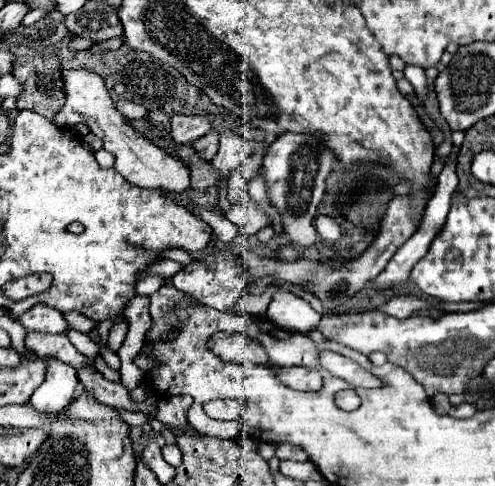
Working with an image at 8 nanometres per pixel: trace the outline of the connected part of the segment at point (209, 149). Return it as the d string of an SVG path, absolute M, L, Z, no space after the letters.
M212 131L212 133L196 139L196 141L192 143L192 147L196 147L196 153L200 155L200 159L210 161L210 159L216 155L216 151L218 151L218 133Z

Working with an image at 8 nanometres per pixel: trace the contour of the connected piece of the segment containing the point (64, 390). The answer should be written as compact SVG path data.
M46 357L46 363L46 379L32 393L30 407L44 415L56 415L74 399L74 393L78 389L78 377L70 365L58 361L56 357Z

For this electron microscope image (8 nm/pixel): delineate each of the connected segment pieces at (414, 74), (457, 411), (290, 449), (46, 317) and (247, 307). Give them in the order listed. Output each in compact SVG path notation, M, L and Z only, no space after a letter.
M406 65L406 67L404 67L404 75L406 75L406 79L414 85L416 97L418 97L418 99L426 99L428 89L426 89L424 69L422 69L422 67L416 67L416 65Z
M462 403L462 405L456 405L456 407L452 407L448 415L456 417L456 419L468 419L468 417L472 417L474 413L476 413L476 409L474 409L470 403Z
M288 443L276 445L276 457L280 457L280 459L294 459L294 461L308 461L308 455L300 447L288 445Z
M34 305L22 317L16 319L26 331L40 331L40 333L64 333L68 323L60 311L48 305Z
M269 285L265 292L259 296L245 294L238 300L231 312L235 315L265 316L275 292L276 287Z

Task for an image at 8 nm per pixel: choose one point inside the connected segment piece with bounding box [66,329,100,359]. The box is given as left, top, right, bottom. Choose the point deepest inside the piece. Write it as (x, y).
(83, 343)

